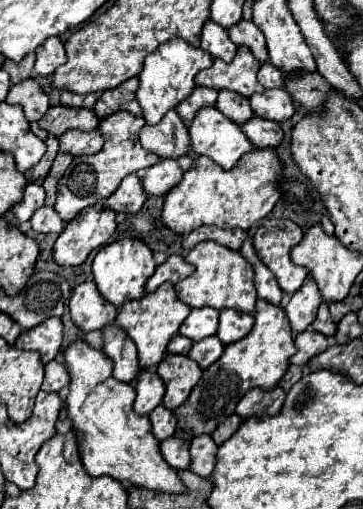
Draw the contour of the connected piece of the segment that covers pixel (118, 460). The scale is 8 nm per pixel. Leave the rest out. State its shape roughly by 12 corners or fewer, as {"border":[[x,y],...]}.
{"border":[[85,341],[61,357],[93,477],[185,491],[189,441],[151,433],[133,385]]}

